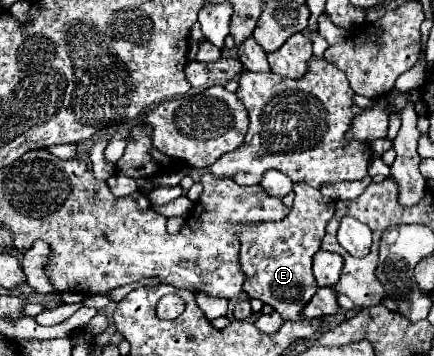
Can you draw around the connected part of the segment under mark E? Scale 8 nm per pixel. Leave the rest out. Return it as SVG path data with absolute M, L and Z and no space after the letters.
M294 182L294 192L296 192L296 198L294 198L292 212L284 220L260 222L256 226L234 226L234 230L238 230L238 238L242 244L240 264L248 276L248 280L244 282L244 292L250 298L258 298L264 304L270 304L284 320L300 320L302 306L306 306L306 302L318 290L316 280L312 276L312 256L320 250L320 242L324 238L326 224L330 222L330 218L334 216L334 210L336 210L334 200L324 198L316 188L306 186L306 182Z

